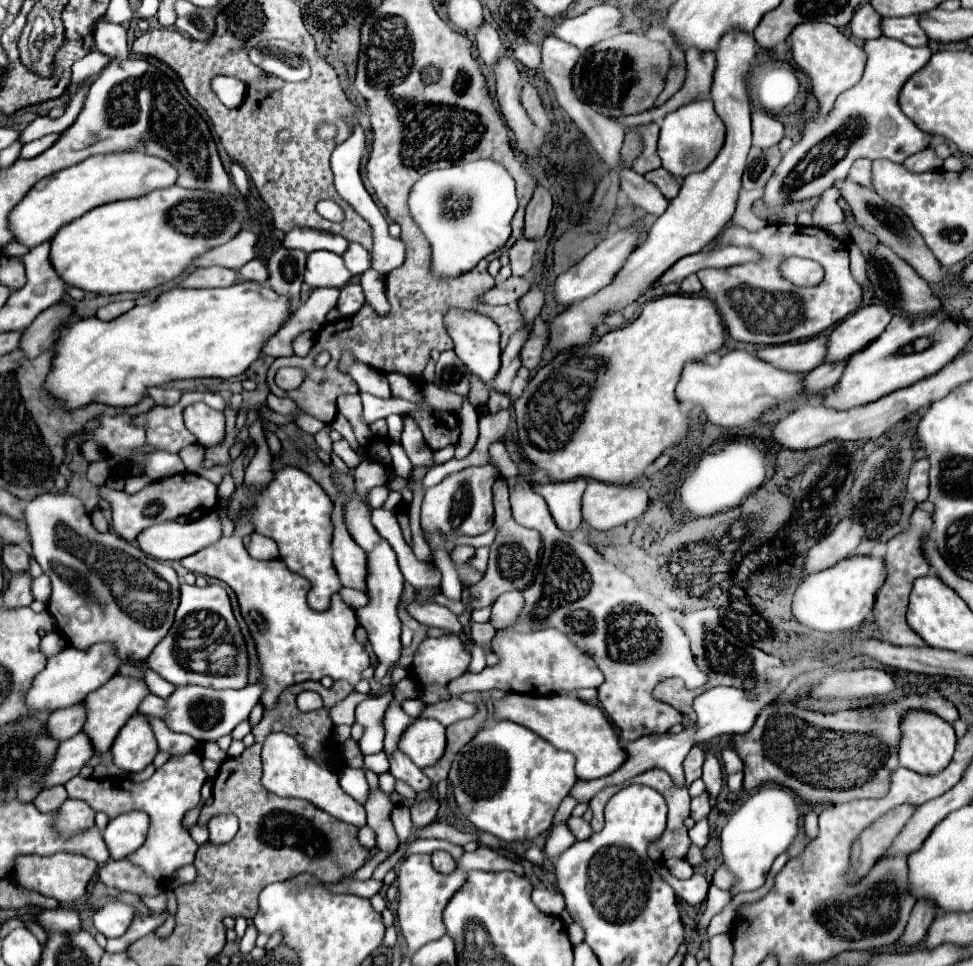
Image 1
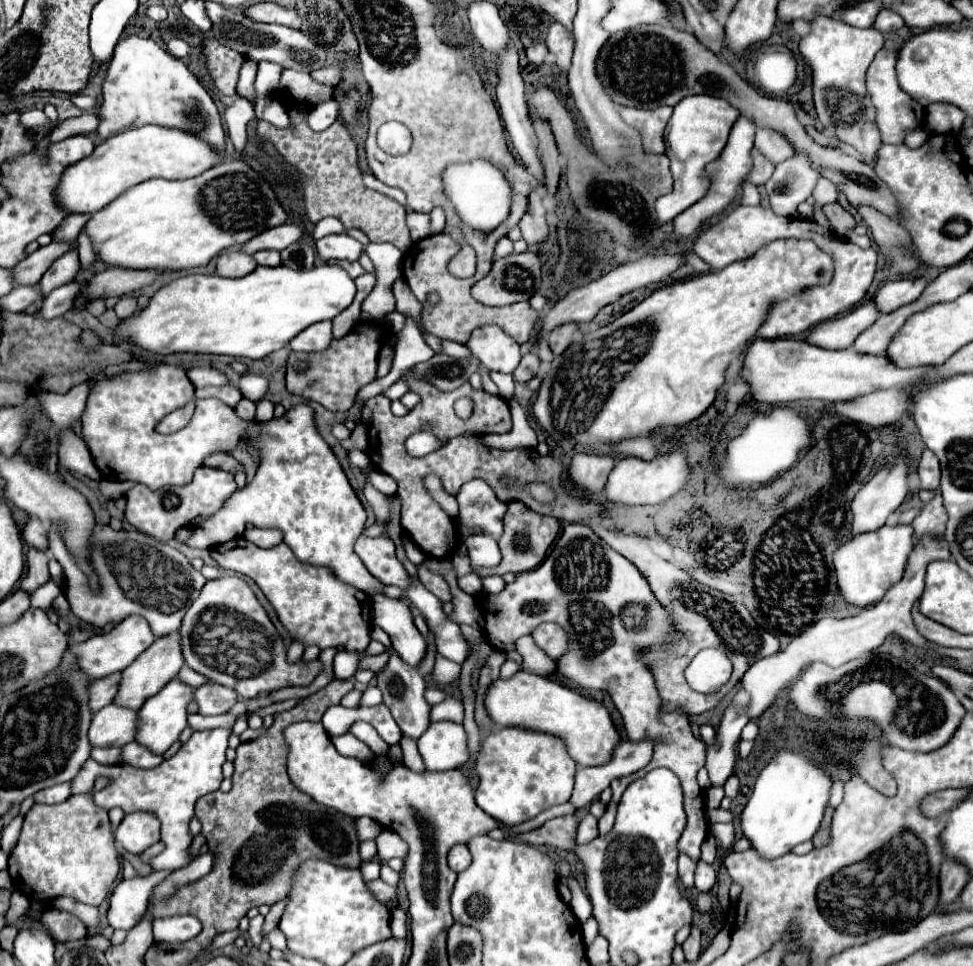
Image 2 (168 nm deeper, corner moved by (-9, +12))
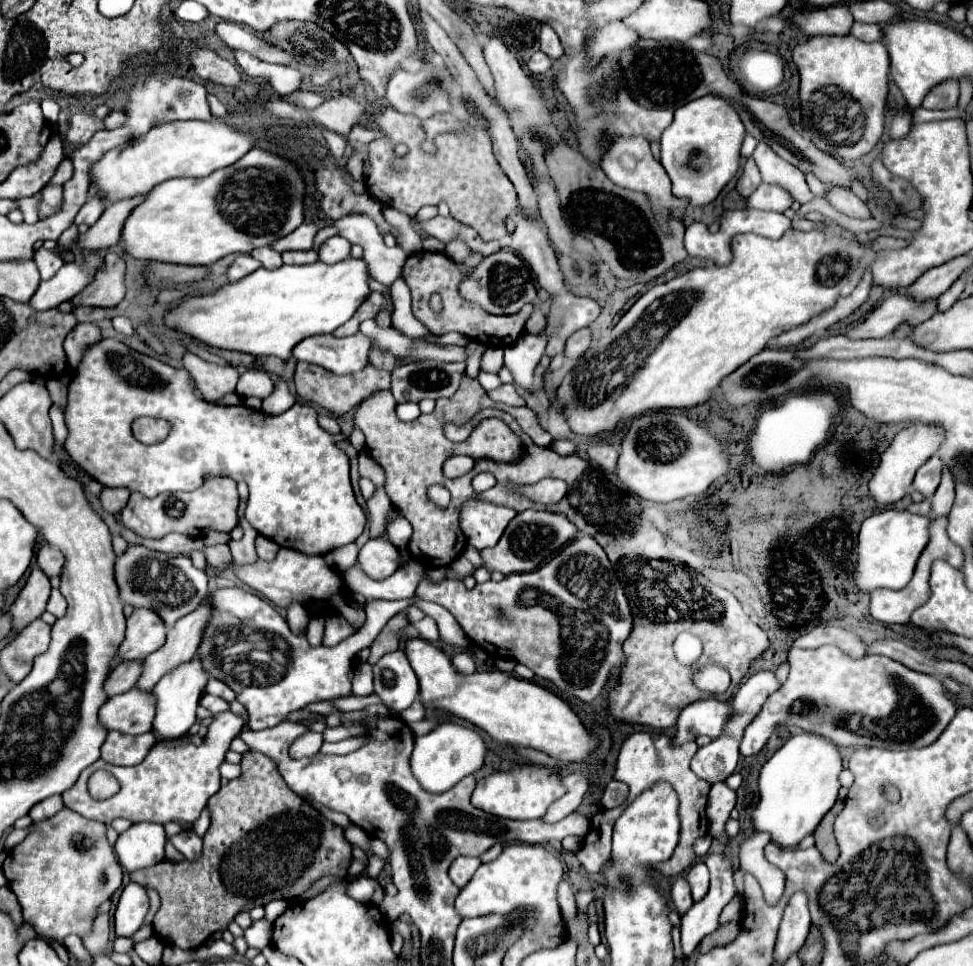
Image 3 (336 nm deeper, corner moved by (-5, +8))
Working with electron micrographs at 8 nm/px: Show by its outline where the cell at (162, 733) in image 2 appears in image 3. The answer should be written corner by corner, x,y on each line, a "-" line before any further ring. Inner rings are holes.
195,657
189,663
173,669
171,673
167,673
155,687
153,687
153,697
155,697
155,721
153,721
153,731
161,737
161,739
179,739
183,737
189,727
195,723
195,709
199,705
199,699
203,695
205,683
207,683
209,675
205,675
201,661

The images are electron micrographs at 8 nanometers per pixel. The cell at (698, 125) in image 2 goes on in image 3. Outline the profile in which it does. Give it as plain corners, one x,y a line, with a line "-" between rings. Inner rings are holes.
705,95
701,99
681,105
675,111
673,123
661,135
661,165
665,167
673,183
673,195
679,199
687,199
689,207
701,207
711,203
739,169
739,149
741,149
743,137
745,137
745,127
737,111
729,107
725,99
715,95

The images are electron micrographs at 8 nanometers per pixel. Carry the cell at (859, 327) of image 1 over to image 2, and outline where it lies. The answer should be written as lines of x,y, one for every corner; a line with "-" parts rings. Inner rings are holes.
907,277
907,279
891,281
879,289
879,293
875,295
875,303
881,307
883,313
891,313
915,301
927,285
929,281
925,277

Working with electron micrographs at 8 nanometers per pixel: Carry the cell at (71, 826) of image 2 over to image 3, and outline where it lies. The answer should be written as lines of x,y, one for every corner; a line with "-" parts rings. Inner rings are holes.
65,807
51,819
33,823
33,831
17,847
11,849
9,857
3,863
3,873
9,881
11,891
17,895
23,907
23,919
35,927
37,935
55,941
63,941
63,937
71,933
83,937
91,931
95,909
121,887
123,871
113,847
107,843
105,829
107,827
103,823
85,819

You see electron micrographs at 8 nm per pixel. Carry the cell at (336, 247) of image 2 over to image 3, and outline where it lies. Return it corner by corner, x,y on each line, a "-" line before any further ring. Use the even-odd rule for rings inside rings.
339,235
327,239
319,249
319,259
325,263
339,263
343,259
349,259
349,255
351,255
351,243

